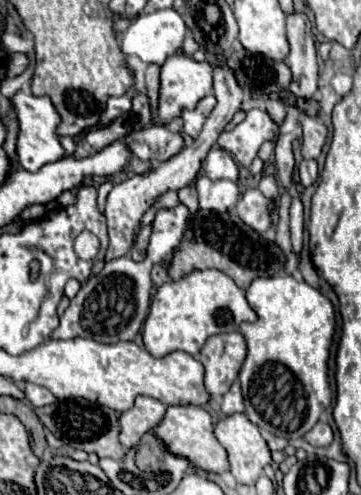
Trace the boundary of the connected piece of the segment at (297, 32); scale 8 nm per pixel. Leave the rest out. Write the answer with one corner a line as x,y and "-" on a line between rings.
287,16
287,40
291,52
285,64
293,72
289,90
297,98
310,99
318,89
319,66
313,30
307,16

